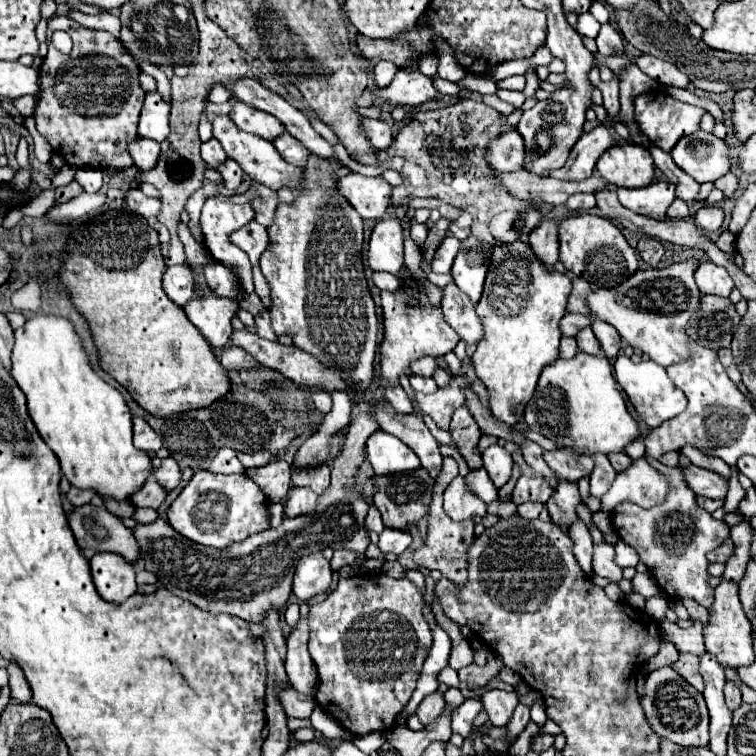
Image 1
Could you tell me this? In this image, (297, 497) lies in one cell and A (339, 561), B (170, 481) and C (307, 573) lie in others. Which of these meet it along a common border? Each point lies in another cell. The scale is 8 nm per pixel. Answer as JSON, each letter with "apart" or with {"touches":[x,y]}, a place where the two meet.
{"A":"apart","B":"apart","C":"apart"}

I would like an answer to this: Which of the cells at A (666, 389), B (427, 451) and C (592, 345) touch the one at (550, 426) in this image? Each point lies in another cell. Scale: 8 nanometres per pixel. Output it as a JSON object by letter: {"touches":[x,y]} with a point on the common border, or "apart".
{"A":{"touches":[615,378]},"B":"apart","C":{"touches":[590,354]}}

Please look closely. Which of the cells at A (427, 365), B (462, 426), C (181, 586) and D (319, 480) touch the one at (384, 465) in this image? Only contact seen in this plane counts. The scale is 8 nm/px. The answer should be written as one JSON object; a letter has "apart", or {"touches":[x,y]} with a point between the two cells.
{"A":"apart","B":"apart","C":{"touches":[367,441]},"D":"apart"}

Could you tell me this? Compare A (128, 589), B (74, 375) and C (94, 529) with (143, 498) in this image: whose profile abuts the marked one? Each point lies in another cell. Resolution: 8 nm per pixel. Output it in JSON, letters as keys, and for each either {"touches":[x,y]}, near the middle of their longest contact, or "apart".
{"A":"apart","B":{"touches":[140,486]},"C":"apart"}

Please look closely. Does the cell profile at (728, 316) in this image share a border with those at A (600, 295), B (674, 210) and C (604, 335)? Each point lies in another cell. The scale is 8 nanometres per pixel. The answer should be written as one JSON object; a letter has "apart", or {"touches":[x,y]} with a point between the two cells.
{"A":{"touches":[692,318]},"B":"apart","C":"apart"}

